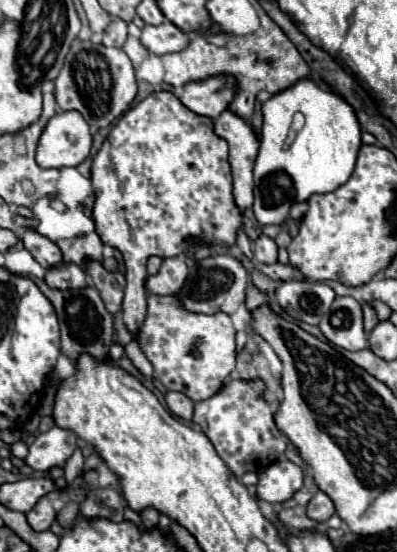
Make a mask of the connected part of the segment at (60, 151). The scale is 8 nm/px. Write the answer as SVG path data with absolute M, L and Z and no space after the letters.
M60 112L46 124L40 136L36 162L42 168L78 166L88 158L90 146L90 126L80 112Z

